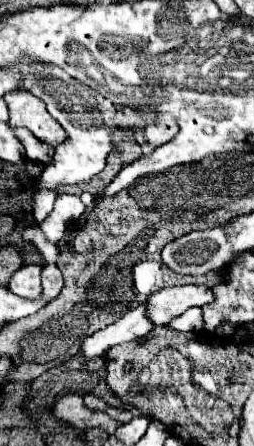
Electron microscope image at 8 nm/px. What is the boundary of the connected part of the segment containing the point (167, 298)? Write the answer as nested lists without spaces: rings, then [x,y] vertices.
[[[179,285],[165,287],[157,293],[149,295],[145,303],[145,315],[155,327],[169,325],[175,317],[179,317],[187,307],[201,307],[213,299],[211,289],[205,285]]]

